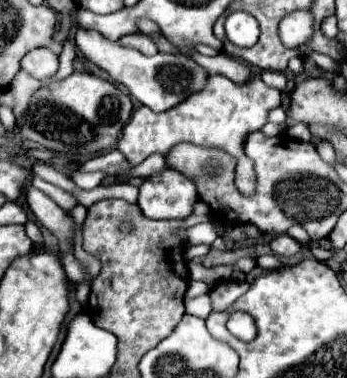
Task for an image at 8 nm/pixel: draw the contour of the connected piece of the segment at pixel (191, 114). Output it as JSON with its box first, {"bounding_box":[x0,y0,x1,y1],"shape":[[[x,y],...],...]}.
{"bounding_box":[117,76,281,164],"shape":[[[209,76],[207,86],[199,94],[183,100],[179,106],[173,106],[165,112],[153,112],[147,106],[141,106],[133,112],[129,124],[123,130],[123,136],[117,148],[125,154],[131,164],[143,162],[149,154],[161,152],[167,154],[171,146],[179,142],[193,142],[199,146],[215,146],[227,150],[231,156],[243,156],[245,140],[251,132],[257,132],[265,126],[267,114],[281,104],[281,92],[263,84],[259,76],[251,78],[247,84],[235,84],[225,76]]]}

